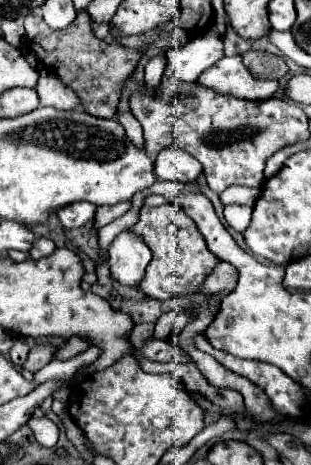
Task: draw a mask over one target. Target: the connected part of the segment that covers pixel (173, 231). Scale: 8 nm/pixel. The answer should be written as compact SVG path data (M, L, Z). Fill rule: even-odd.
M164 204L158 208L142 206L140 222L130 230L140 234L152 250L152 260L146 268L146 278L142 278L142 282L138 284L138 290L150 298L166 300L176 294L194 294L204 282L204 278L218 264L218 258L208 250L194 220L188 218L176 204Z

